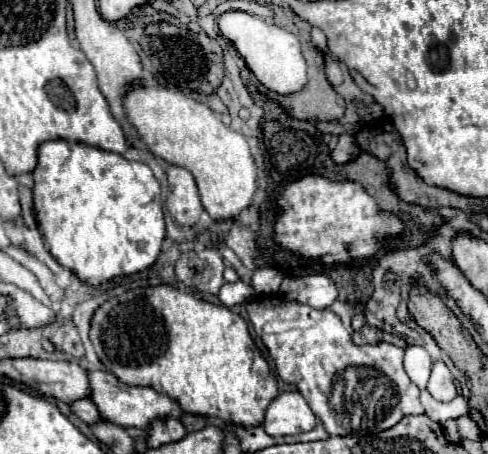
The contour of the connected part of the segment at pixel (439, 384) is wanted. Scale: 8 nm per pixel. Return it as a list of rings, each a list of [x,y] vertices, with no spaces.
[[[436,361],[432,365],[432,375],[428,381],[428,391],[438,401],[450,401],[456,397],[456,385],[448,371],[448,367],[442,361]]]

